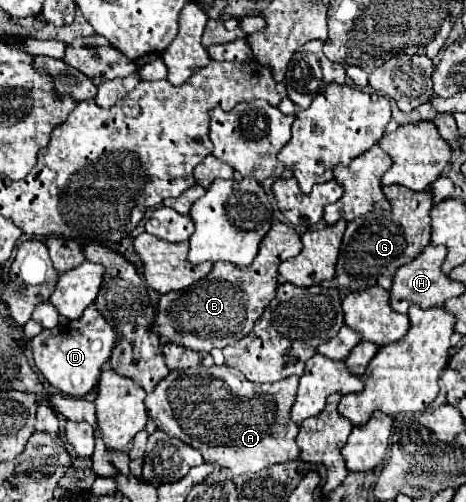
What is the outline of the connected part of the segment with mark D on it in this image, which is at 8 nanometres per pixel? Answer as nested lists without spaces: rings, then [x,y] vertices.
[[[89,304],[81,318],[75,322],[63,322],[57,328],[41,330],[39,336],[31,340],[35,366],[43,372],[43,376],[49,380],[51,386],[55,386],[65,396],[85,396],[91,392],[97,382],[103,364],[109,362],[113,348],[121,342],[121,332],[111,326],[95,308],[95,304]]]

